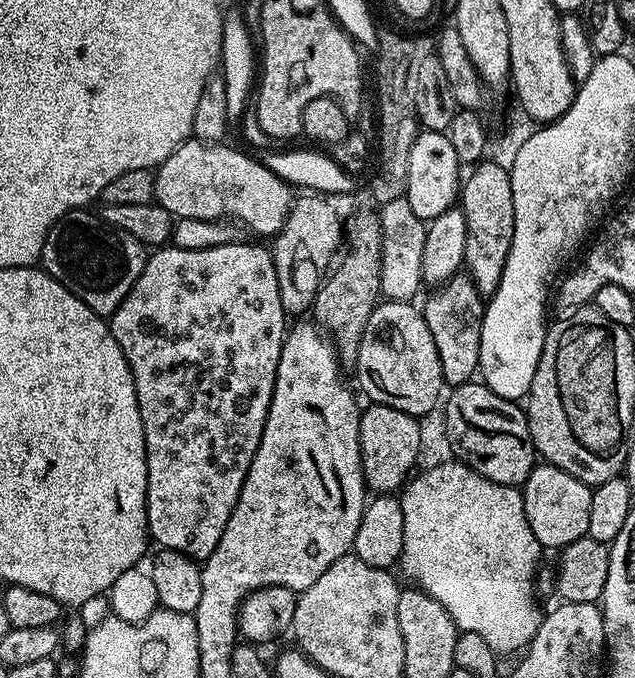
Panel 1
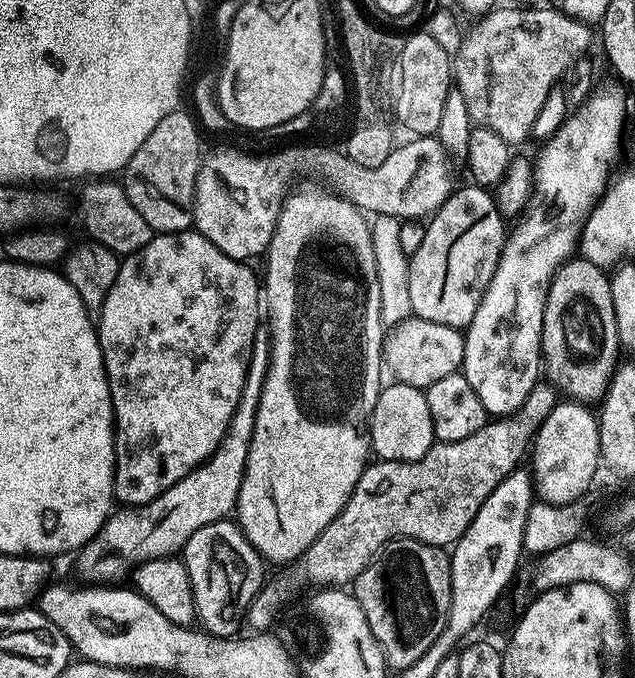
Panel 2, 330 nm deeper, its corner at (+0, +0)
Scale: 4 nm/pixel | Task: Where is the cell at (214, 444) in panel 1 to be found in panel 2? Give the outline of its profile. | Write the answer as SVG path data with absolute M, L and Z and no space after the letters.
M198 231L166 232L153 235L152 240L138 249L125 255L120 262L118 278L114 278L114 287L106 294L106 302L98 314L98 335L100 349L104 355L104 369L108 375L110 398L112 399L112 419L116 433L116 469L112 490L117 501L124 506L149 504L158 498L170 486L174 486L186 474L190 474L197 466L204 463L215 452L216 447L228 429L230 418L238 406L238 398L242 398L242 386L246 382L248 363L254 350L256 331L262 326L262 286L258 276L248 269L247 263L230 258L214 246Z

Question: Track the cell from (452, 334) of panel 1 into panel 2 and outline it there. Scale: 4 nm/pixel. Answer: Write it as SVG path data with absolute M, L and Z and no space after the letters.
M479 186L471 187L457 187L448 197L448 201L427 221L422 246L411 253L408 261L412 315L461 330L467 329L471 324L480 300L494 278L496 268L500 265L500 256L504 253L506 239L506 220L499 212L493 193Z

